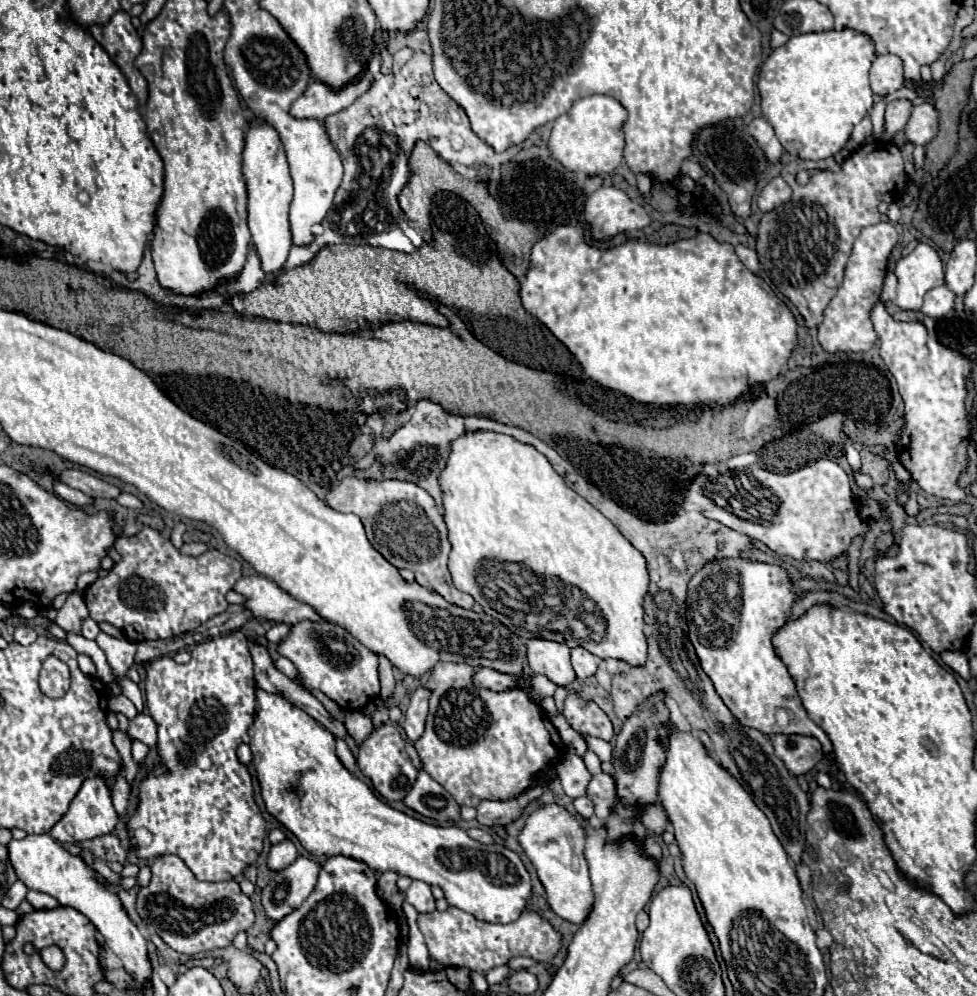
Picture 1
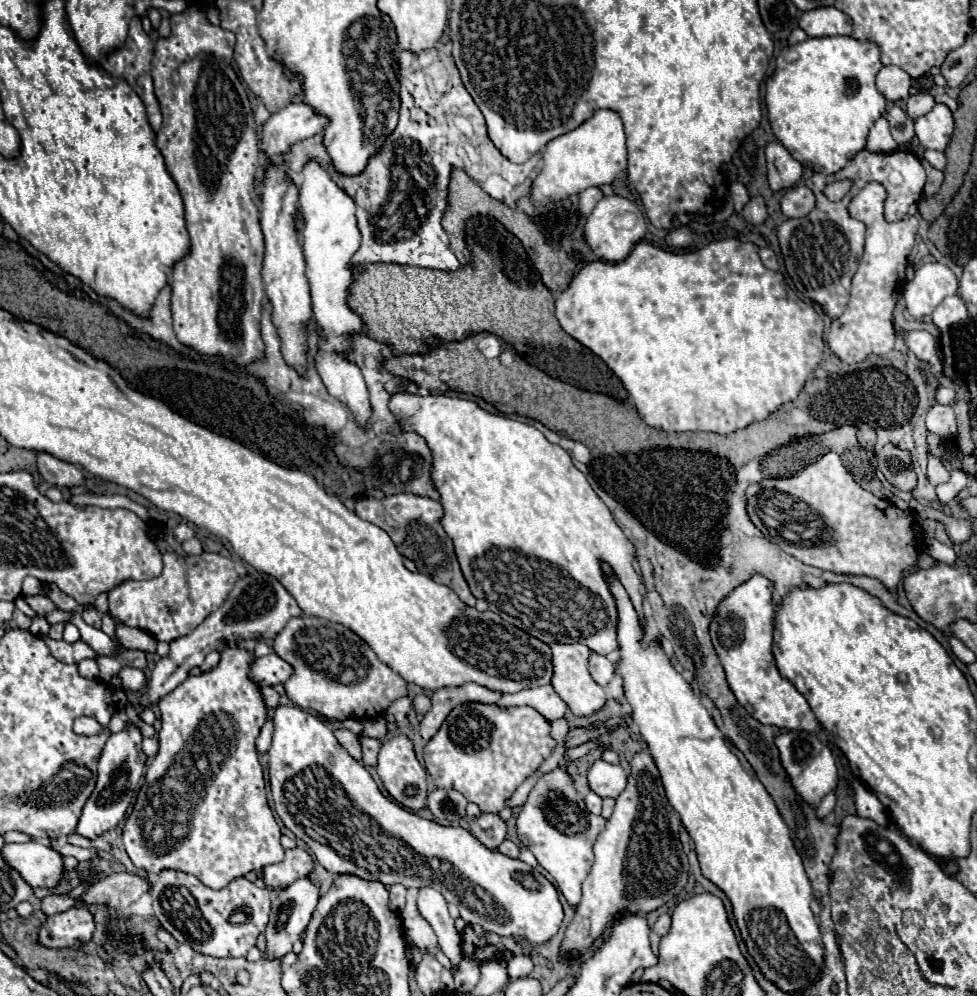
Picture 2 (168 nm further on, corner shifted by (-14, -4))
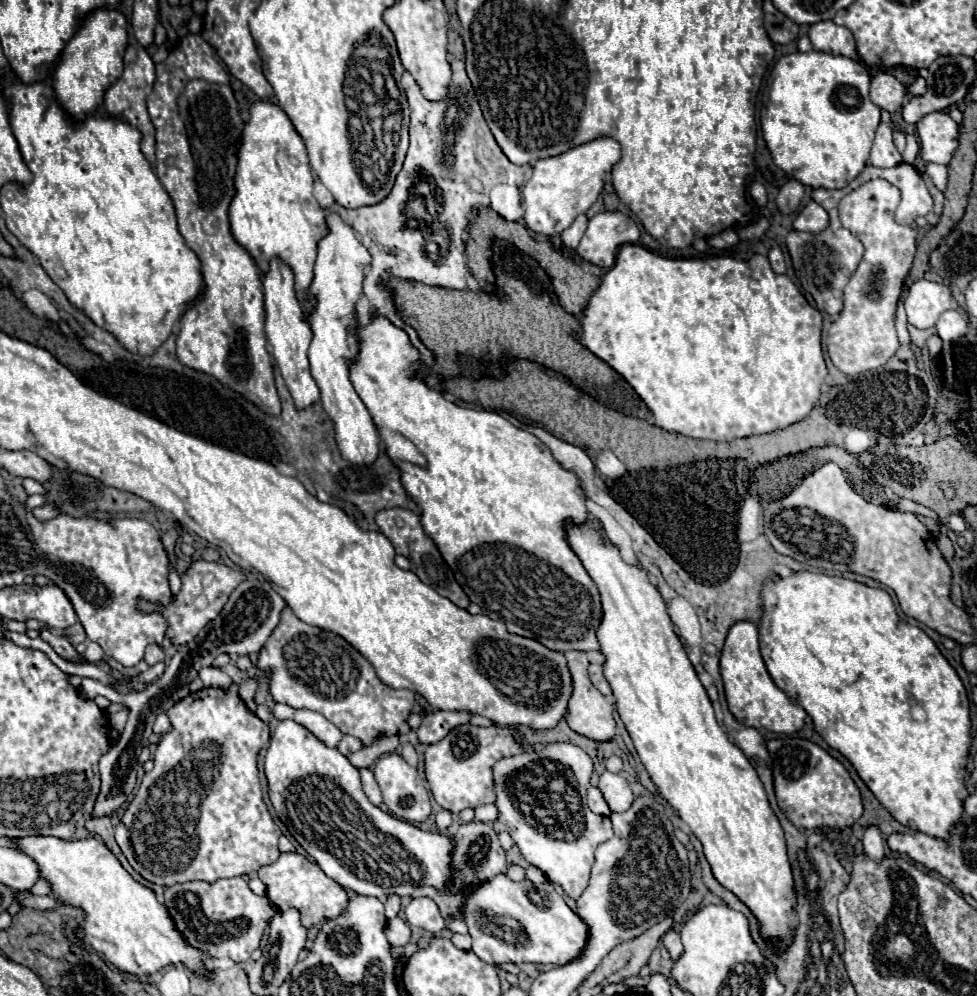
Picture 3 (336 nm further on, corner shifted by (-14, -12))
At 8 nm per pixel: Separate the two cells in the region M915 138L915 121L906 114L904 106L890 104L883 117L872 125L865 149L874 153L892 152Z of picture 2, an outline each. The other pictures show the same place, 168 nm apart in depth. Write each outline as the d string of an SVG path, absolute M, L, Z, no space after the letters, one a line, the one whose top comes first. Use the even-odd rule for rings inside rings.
M890 104L883 117L888 121L891 139L904 146L915 139L915 121L906 114L902 104Z
M880 117L868 133L865 149L874 153L887 153L897 148L899 148L898 144L891 139L888 121Z

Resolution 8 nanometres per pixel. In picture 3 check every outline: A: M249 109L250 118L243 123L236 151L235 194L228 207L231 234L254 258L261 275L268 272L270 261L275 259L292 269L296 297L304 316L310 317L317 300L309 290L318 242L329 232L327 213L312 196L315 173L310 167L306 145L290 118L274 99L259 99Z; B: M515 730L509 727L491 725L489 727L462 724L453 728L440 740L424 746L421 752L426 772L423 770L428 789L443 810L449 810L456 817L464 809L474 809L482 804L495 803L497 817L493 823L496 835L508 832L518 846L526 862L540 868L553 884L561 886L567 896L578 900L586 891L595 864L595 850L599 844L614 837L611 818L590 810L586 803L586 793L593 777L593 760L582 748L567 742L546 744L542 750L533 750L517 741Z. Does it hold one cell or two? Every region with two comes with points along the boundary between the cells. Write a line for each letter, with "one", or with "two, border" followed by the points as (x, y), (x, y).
A: one
B: two, border (526, 748), (519, 753), (501, 757), (491, 767), (492, 794), (495, 802)

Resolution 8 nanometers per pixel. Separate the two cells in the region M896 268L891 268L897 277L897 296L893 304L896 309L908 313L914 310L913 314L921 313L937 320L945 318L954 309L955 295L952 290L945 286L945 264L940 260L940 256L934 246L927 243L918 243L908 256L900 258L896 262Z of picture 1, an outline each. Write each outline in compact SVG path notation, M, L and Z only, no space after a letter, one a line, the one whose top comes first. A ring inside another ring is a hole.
M918 243L908 256L900 258L896 262L896 268L891 268L897 277L897 296L895 296L893 304L896 309L908 313L908 310L914 310L916 315L922 307L924 296L932 288L945 285L945 264L940 260L940 256L934 246L927 243Z
M945 285L937 286L924 296L919 313L934 320L945 318L954 309L954 299L955 295L952 290L949 290Z

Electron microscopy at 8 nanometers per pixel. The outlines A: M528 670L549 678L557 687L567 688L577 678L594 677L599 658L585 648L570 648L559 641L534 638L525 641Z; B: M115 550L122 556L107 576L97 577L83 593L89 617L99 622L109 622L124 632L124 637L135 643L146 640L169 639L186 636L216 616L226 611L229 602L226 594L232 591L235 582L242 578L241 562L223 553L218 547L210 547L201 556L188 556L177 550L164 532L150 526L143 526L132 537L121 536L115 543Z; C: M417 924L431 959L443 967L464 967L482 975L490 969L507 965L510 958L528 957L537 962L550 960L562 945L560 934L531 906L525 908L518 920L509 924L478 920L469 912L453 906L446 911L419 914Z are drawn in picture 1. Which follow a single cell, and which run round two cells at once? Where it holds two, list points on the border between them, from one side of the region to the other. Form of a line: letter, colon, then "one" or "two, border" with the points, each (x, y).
A: two, border (571, 648), (570, 665), (577, 677)
B: one
C: one

